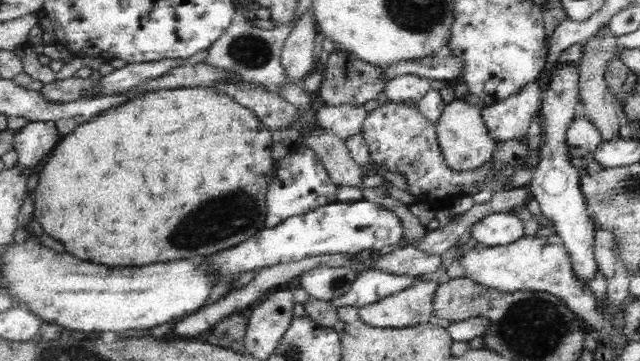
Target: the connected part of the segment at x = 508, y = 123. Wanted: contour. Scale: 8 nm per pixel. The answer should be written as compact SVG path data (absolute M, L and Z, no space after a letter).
M546 68L521 92L496 101L493 105L482 105L482 117L490 137L498 144L528 133L534 116L539 111L540 78Z

